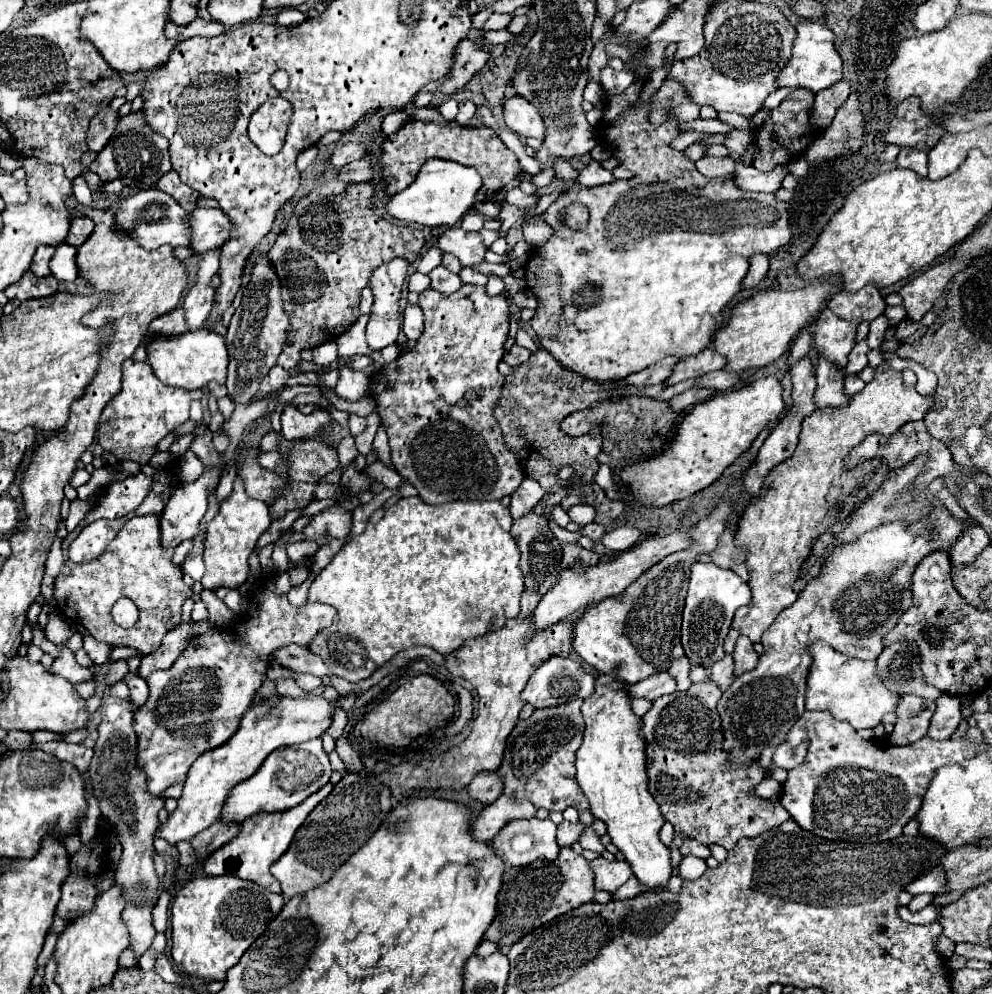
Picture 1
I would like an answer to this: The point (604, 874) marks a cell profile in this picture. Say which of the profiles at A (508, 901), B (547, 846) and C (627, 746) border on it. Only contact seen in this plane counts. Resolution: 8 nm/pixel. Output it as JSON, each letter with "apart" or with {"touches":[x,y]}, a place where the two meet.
{"A":{"touches":[593,875]},"B":"apart","C":{"touches":[630,866]}}

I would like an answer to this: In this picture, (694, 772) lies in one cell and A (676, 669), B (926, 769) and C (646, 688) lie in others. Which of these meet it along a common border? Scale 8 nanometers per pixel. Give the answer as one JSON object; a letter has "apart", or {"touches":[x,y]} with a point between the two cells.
{"A":{"touches":[684,690]},"B":{"touches":[784,808]},"C":{"touches":[663,694]}}

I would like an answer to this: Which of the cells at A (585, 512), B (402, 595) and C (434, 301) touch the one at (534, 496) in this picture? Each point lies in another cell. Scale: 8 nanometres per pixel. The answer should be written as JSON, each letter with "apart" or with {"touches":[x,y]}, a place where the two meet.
{"A":"apart","B":{"touches":[510,513]},"C":{"touches":[518,486]}}

